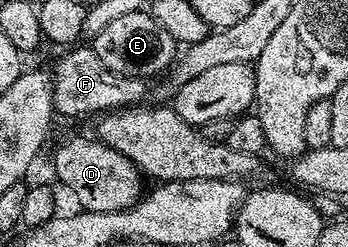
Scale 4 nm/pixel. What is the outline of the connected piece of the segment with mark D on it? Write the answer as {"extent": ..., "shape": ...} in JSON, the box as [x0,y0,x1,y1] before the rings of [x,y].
{"extent":[53,138,143,212],"shape":[[[96,138],[90,140],[69,140],[57,148],[53,156],[53,172],[57,180],[78,200],[80,207],[87,212],[110,212],[127,210],[137,203],[143,195],[142,172],[136,163],[117,150],[111,150]]]}

